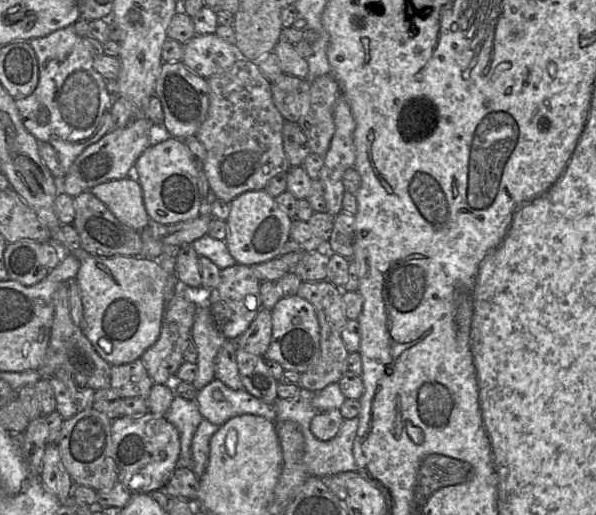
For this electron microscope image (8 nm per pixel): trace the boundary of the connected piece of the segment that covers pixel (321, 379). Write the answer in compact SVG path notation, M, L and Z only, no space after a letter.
M328 279L316 282L303 281L297 295L309 301L315 308L320 326L320 356L317 363L310 370L300 373L298 385L310 391L320 391L329 384L338 383L347 372L347 358L349 351L342 339L342 332L348 321L344 313L343 290Z

